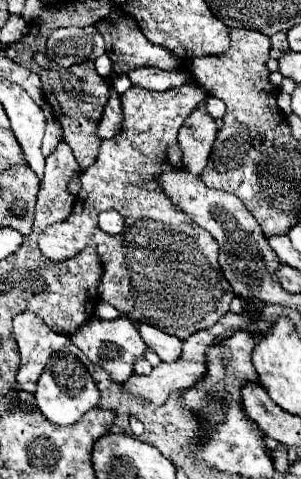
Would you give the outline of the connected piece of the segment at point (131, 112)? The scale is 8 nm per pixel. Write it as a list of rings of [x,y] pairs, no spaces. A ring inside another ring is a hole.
[[[196,82],[166,92],[128,88],[122,96],[122,128],[110,140],[102,140],[96,162],[80,176],[82,188],[76,194],[72,214],[38,236],[40,252],[54,262],[92,246],[104,268],[100,298],[126,318],[148,322],[180,340],[212,326],[230,310],[234,298],[234,290],[218,266],[216,240],[178,210],[158,182],[160,174],[182,170],[178,130],[206,96],[206,90]],[[108,208],[116,208],[124,216],[124,230],[116,236],[98,228],[98,214]]]

